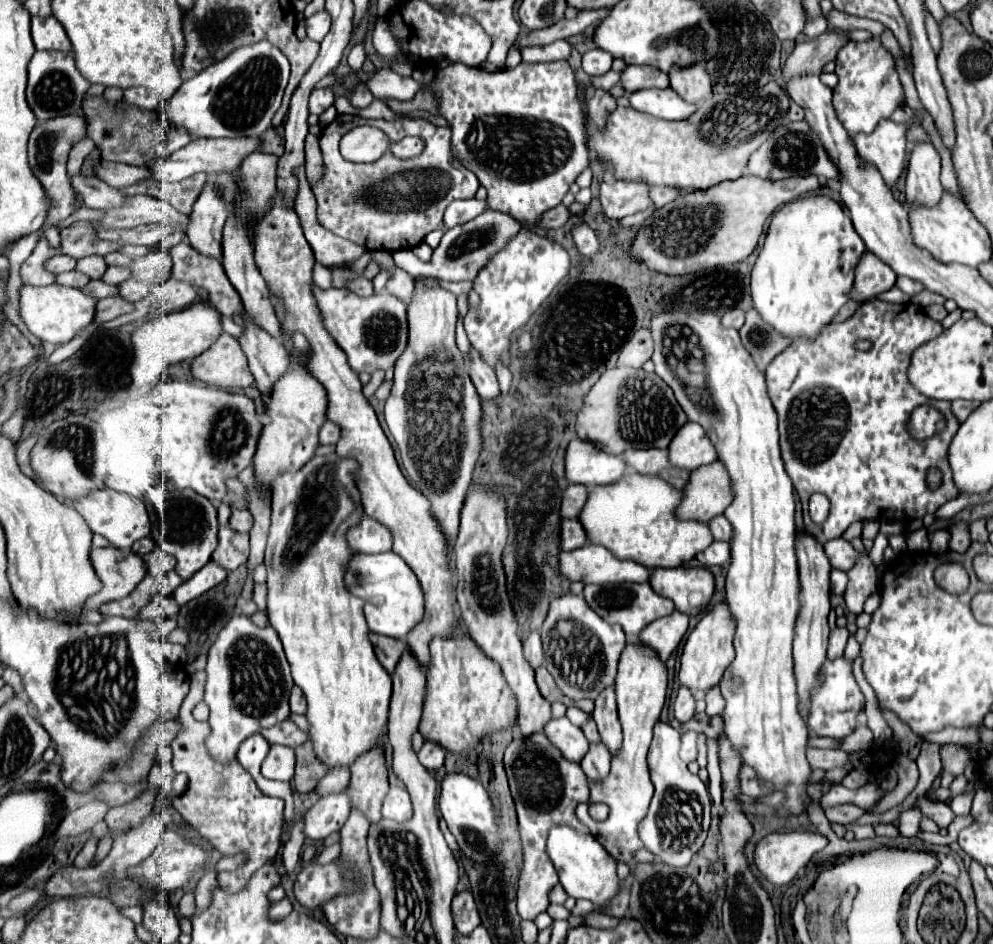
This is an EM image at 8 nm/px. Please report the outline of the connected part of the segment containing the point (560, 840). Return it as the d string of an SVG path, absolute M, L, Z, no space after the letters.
M555 826L547 838L547 854L559 874L559 882L573 898L585 898L599 906L605 906L619 890L619 878L615 872L617 862L605 852L605 848L587 832L575 832L567 826Z

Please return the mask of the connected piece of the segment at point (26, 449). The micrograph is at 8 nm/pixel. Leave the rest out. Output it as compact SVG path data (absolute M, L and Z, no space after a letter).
M31 436L31 438L27 438L27 440L23 440L23 442L17 444L17 462L19 462L21 470L23 470L27 476L31 476L31 478L33 478L33 470L31 470L31 466L29 466L29 452L31 452L35 440L37 440L37 436Z

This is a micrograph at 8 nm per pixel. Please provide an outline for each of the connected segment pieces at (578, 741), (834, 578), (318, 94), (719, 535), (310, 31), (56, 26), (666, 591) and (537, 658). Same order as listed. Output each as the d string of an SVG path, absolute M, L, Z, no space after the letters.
M551 718L545 724L545 734L551 740L553 746L557 746L563 756L571 762L581 762L581 758L585 756L589 742L583 734L583 730L575 724L569 722L569 718Z
M831 570L831 588L833 588L833 592L835 594L843 594L845 592L845 588L847 588L847 572L843 572L843 570Z
M315 88L309 98L309 112L319 116L333 104L333 100L335 100L335 94L331 88Z
M715 516L711 522L709 522L709 526L711 526L711 532L713 532L713 536L715 536L715 540L723 540L723 542L731 542L733 540L733 528L731 528L731 524L725 520L725 516Z
M325 10L317 12L317 14L313 14L311 18L305 20L305 28L307 28L307 38L309 40L321 42L323 36L327 36L327 32L331 28L331 16Z
M31 16L31 36L37 50L71 50L65 28L55 20L55 16Z
M701 566L655 568L649 584L655 592L673 600L679 612L691 618L699 616L715 596L713 574Z
M531 632L525 642L523 642L523 652L525 652L525 658L531 662L533 668L541 666L543 664L543 646L541 646L541 636L539 632Z

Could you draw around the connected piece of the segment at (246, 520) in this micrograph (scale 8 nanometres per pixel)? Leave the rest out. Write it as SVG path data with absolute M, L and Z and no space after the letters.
M235 510L231 514L231 520L229 520L231 528L237 530L237 532L243 532L243 534L249 534L251 532L251 524L253 524L253 518L251 518L251 512L247 510Z

